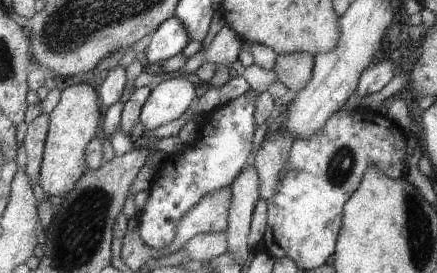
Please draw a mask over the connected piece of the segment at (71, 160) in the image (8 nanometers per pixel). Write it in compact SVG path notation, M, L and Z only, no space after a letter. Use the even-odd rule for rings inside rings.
M89 79L72 84L61 90L59 101L49 112L47 133L43 144L43 155L37 181L44 194L61 197L88 170L85 163L85 146L94 138L100 112L99 98L92 89Z

